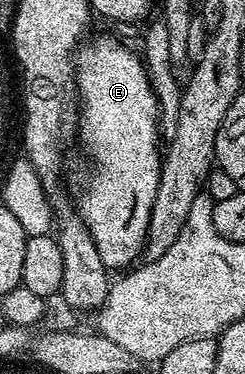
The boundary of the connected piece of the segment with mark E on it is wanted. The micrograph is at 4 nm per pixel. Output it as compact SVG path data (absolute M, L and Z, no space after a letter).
M98 37L91 45L86 43L79 48L76 93L80 98L80 128L76 137L79 142L82 140L94 164L90 182L78 197L76 212L88 227L107 270L126 271L143 256L152 199L156 199L156 187L160 183L164 153L160 145L158 149L156 95L148 83L141 56L135 50L133 53L125 49L114 37Z

